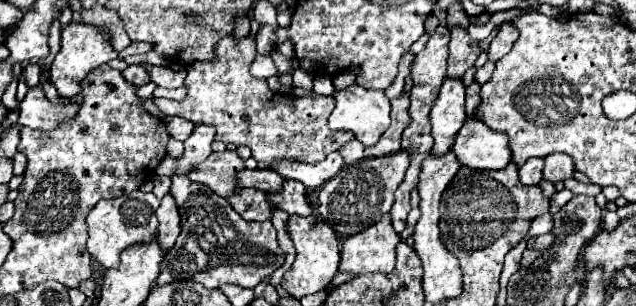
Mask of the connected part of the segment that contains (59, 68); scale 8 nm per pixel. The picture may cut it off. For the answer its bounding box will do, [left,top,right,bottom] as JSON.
[52,22,118,98]

